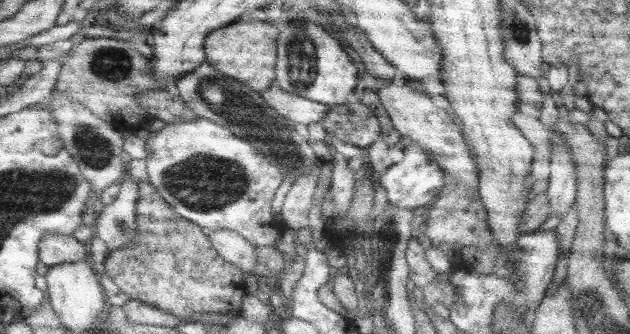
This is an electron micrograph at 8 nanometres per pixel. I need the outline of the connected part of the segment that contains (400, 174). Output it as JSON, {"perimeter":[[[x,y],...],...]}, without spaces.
{"perimeter":[[[409,141],[402,144],[404,151],[403,159],[398,164],[392,164],[386,173],[380,178],[380,187],[386,191],[388,202],[398,209],[413,211],[420,206],[427,206],[436,199],[447,180],[444,169],[436,165],[436,161],[430,161],[424,149]]]}

